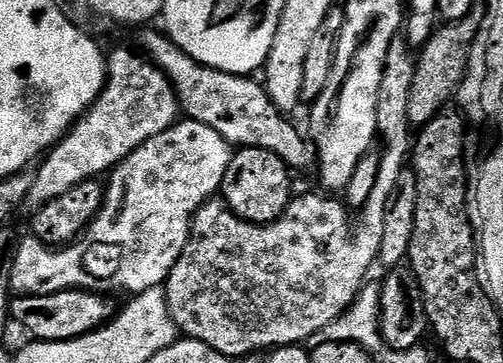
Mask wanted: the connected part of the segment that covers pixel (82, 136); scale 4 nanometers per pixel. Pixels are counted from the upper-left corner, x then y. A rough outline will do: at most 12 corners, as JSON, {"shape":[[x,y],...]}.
{"shape":[[109,53],[106,84],[54,145],[23,204],[38,212],[180,119],[170,79]]}

